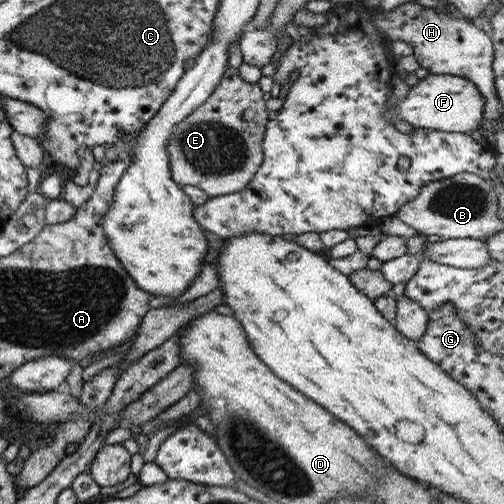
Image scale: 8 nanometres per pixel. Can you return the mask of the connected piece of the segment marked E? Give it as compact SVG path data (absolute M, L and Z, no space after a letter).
M227 66L213 94L171 127L165 152L173 182L196 186L208 197L230 195L243 190L261 164L261 141L265 123L270 118L259 83L245 82L238 75L237 68Z

